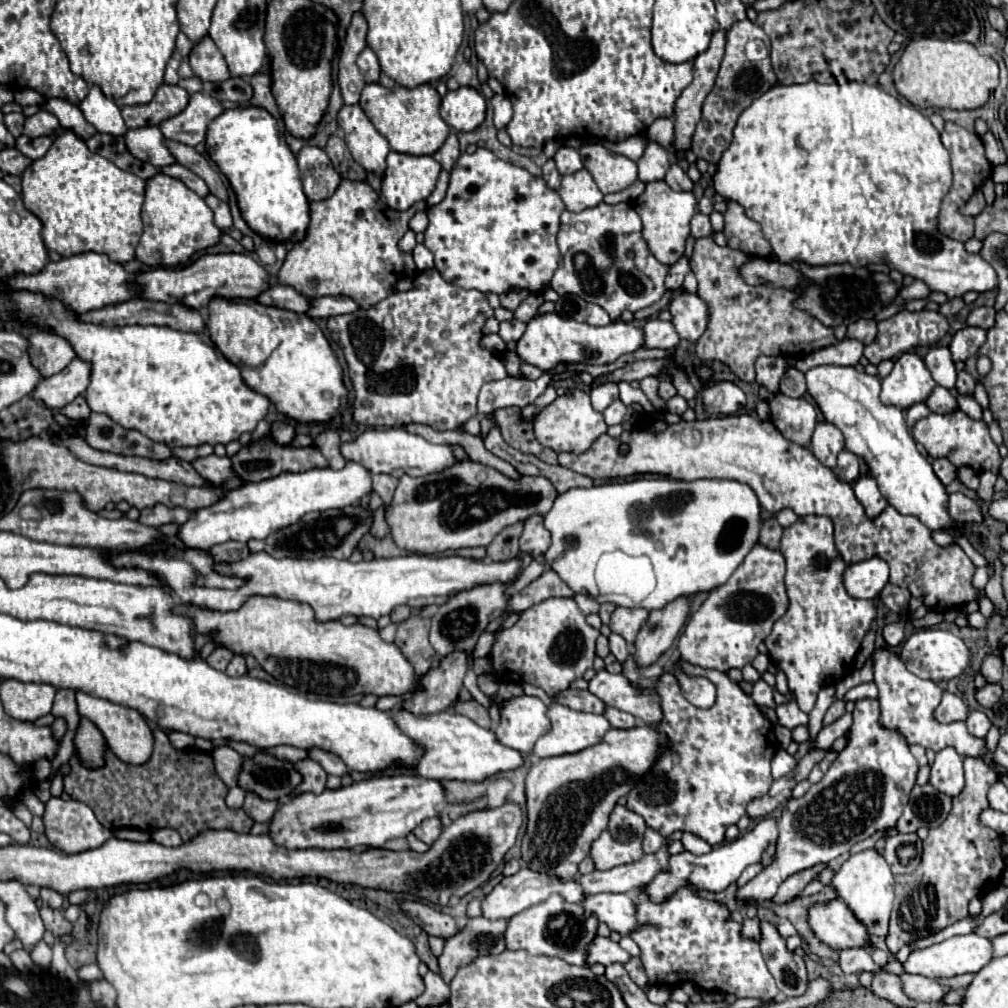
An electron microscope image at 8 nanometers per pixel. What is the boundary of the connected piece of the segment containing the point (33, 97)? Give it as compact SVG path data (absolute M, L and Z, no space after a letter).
M24 88L24 90L18 90L18 92L14 94L14 102L20 104L20 106L30 106L30 104L40 104L40 102L44 102L44 96L38 94L36 90Z

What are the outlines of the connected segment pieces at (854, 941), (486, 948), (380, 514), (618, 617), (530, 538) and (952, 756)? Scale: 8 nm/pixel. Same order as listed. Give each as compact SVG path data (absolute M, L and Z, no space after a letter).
M840 898L832 900L830 904L814 904L810 908L810 926L832 950L866 948L872 942L866 926Z
M482 916L470 918L468 924L458 930L454 936L446 940L444 952L440 954L440 976L444 982L454 978L454 972L462 964L470 964L470 960L484 954L500 954L506 950L504 932L508 920L486 920Z
M384 506L376 510L376 516L374 516L374 522L372 522L372 528L370 528L370 534L372 534L374 538L378 538L378 540L388 534L388 524L386 524L386 520L384 520L384 510L386 510Z
M616 608L610 620L610 630L620 634L628 646L634 646L634 640L648 618L648 610L644 608Z
M530 516L520 536L520 550L536 558L542 556L548 550L548 546L550 546L550 532L546 532L542 516Z
M944 748L936 752L936 758L930 766L930 780L938 792L948 796L958 796L964 788L962 758L954 748Z

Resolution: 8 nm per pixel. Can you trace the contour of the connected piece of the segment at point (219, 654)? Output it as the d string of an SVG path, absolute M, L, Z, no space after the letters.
M216 648L216 650L206 658L206 662L208 662L212 668L224 672L226 666L228 666L228 662L230 662L232 658L234 658L234 654L232 654L230 650L226 650L226 648Z

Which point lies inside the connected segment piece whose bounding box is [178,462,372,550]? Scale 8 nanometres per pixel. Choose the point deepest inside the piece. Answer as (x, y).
(258, 508)

